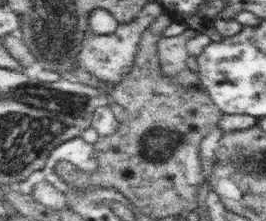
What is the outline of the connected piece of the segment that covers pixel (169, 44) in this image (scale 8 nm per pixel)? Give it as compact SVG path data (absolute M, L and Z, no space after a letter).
M189 35L162 37L157 45L158 60L163 64L163 70L170 76L187 70L189 51L187 41Z

